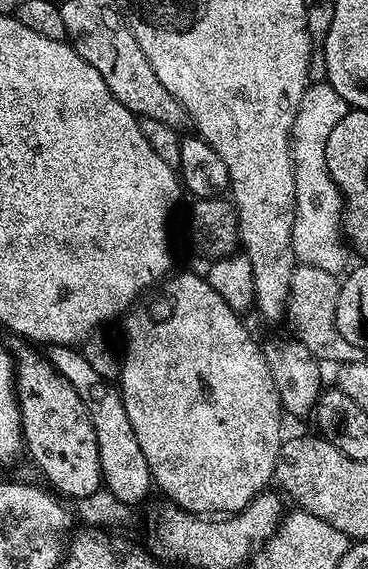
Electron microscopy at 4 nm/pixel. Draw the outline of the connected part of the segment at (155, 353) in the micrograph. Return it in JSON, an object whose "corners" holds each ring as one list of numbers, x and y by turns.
{"corners":[[182,273,179,277,171,276,170,297,174,306,163,321,157,321,150,313,125,314,126,320,126,350,120,353,120,392,124,411,128,411,128,423,132,423,132,431,136,431,136,443,140,443,140,451,144,451,144,459,148,459,150,475,155,486,158,485,171,497,177,508,186,510,190,515,233,515,240,512,253,497,258,496,267,488,266,484,274,481,274,468,280,455,280,447,284,440,282,433,282,417,284,410,276,383,270,374,266,356,262,353,261,344,246,330,243,318,216,291,212,291,209,280,205,276,197,277,194,273]]}

